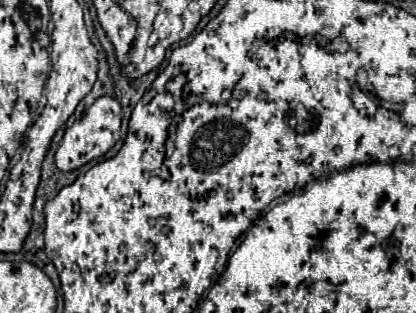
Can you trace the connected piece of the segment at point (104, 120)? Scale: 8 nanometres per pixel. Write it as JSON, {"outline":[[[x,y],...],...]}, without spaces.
{"outline":[[[112,97],[96,99],[84,111],[82,119],[74,121],[66,129],[66,133],[60,141],[60,147],[56,149],[56,155],[54,155],[58,171],[74,171],[74,169],[86,165],[88,161],[98,159],[104,153],[108,153],[116,145],[116,141],[120,139],[120,121],[122,121],[122,109],[120,109],[120,103],[116,99],[112,99]]]}

